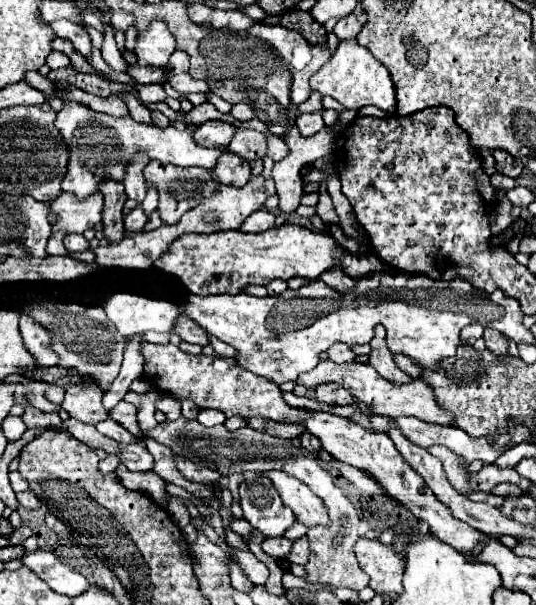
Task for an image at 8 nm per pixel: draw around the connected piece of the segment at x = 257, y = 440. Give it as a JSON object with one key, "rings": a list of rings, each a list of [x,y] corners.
{"rings":[[[185,417],[177,421],[163,421],[155,429],[149,431],[151,437],[155,437],[159,443],[173,449],[177,455],[183,455],[185,459],[193,459],[195,463],[203,463],[203,467],[211,467],[219,475],[227,477],[231,473],[245,473],[255,471],[261,473],[263,465],[269,469],[283,469],[285,473],[301,479],[325,505],[329,513],[329,527],[313,525],[307,529],[307,539],[311,547],[309,563],[305,565],[309,583],[329,583],[335,587],[347,587],[347,589],[365,589],[369,585],[369,577],[365,571],[361,571],[359,561],[353,553],[353,545],[359,539],[357,523],[359,515],[353,507],[353,503],[345,497],[345,493],[333,483],[333,475],[321,467],[319,459],[311,453],[307,453],[303,447],[295,447],[289,439],[271,437],[267,433],[243,427],[237,431],[227,431],[225,425],[217,427],[203,427],[199,421],[189,421]]]}

